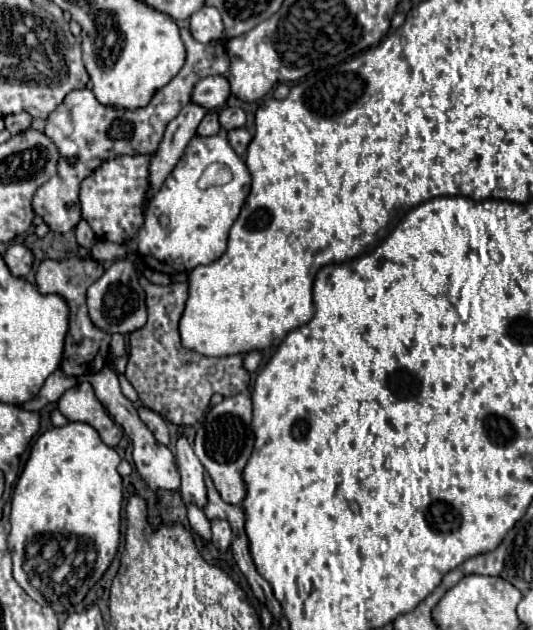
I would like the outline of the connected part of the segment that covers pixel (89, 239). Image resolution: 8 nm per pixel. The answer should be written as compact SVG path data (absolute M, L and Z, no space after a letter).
M81 219L81 223L75 227L75 235L77 235L77 243L79 243L81 247L85 247L87 251L99 241L97 235L93 233L93 229L89 227L89 223L83 221L83 219Z

